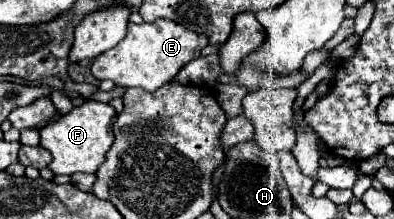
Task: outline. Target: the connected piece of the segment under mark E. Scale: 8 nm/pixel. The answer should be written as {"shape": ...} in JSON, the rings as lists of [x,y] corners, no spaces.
{"shape":[[[155,20],[151,24],[133,24],[127,26],[127,36],[113,46],[111,50],[97,56],[91,64],[91,72],[97,80],[113,80],[117,86],[137,86],[147,92],[165,86],[171,78],[191,60],[201,56],[201,50],[209,44],[207,36],[195,34],[171,20]]]}

